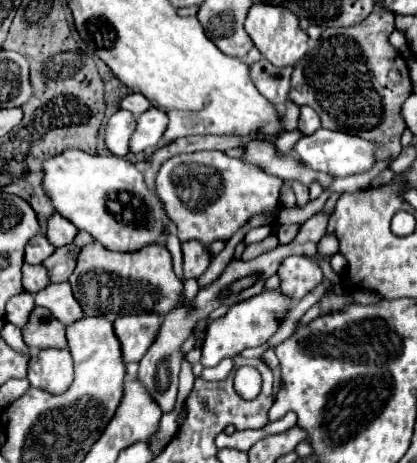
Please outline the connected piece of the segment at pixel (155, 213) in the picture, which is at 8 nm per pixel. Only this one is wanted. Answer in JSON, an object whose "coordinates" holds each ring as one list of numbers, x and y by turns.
{"coordinates":[[66,149,42,163,44,191,56,213,88,231,94,241,112,251,136,251,148,243,164,243,162,233,168,217,158,197,146,187,142,173,122,157,88,155,80,149]]}

